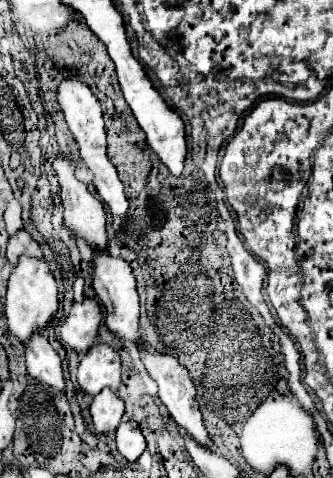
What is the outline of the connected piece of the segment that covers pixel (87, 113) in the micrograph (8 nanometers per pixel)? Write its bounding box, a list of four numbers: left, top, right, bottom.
[58,78,128,216]

